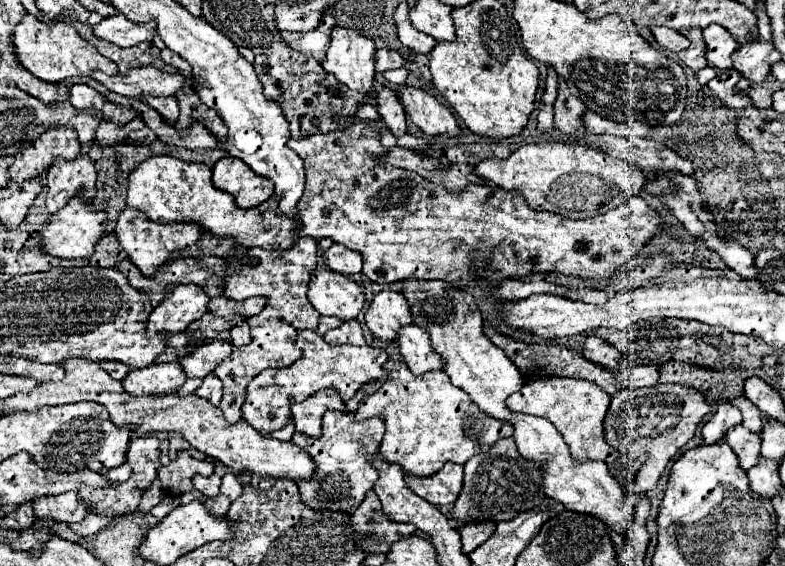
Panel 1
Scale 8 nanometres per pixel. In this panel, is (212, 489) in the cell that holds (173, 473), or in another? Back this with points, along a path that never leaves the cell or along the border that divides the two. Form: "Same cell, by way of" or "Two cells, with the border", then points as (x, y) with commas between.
Two cells, with the border (194, 490), (193, 482), (191, 481), (193, 475), (201, 474), (205, 477), (210, 477), (214, 473)

